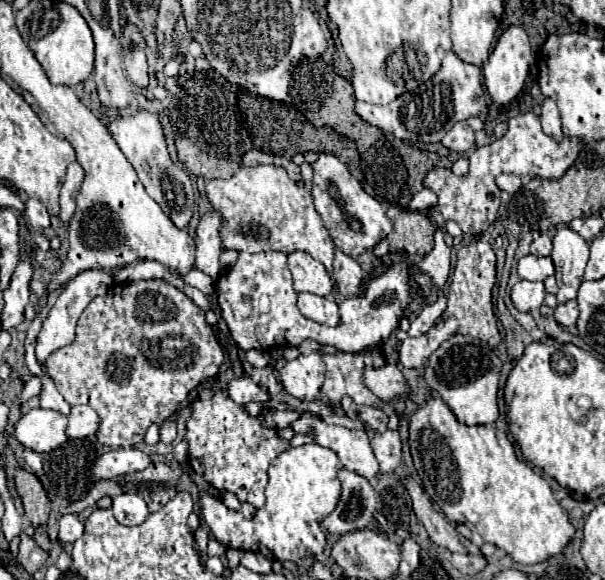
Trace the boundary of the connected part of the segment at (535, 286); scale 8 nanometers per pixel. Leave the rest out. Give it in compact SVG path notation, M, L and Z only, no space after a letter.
M519 281L511 289L511 299L519 311L539 309L545 299L545 287L541 281Z

